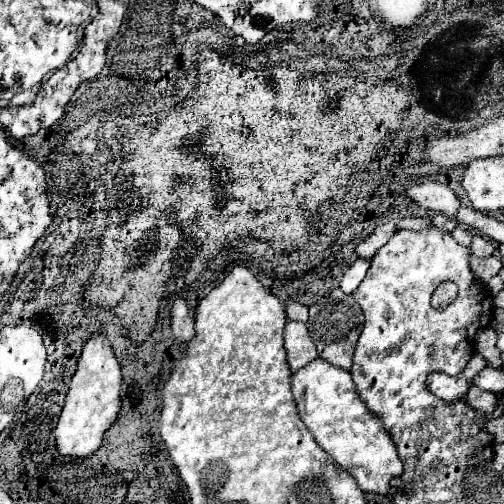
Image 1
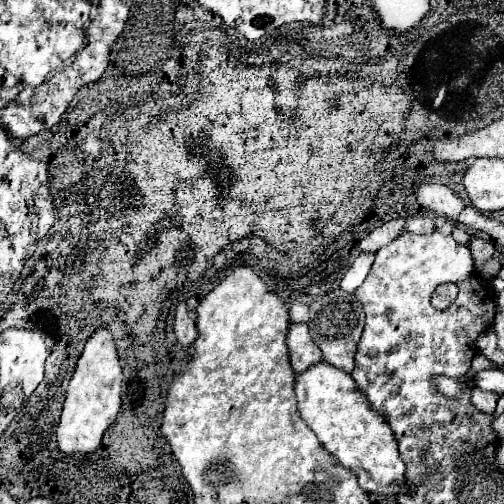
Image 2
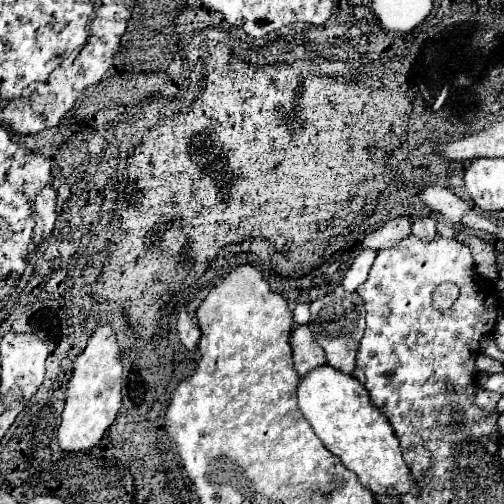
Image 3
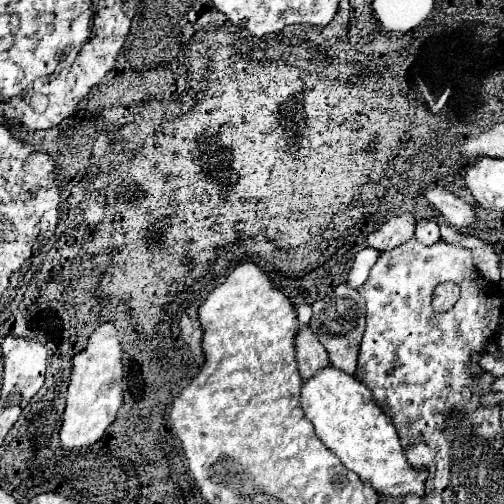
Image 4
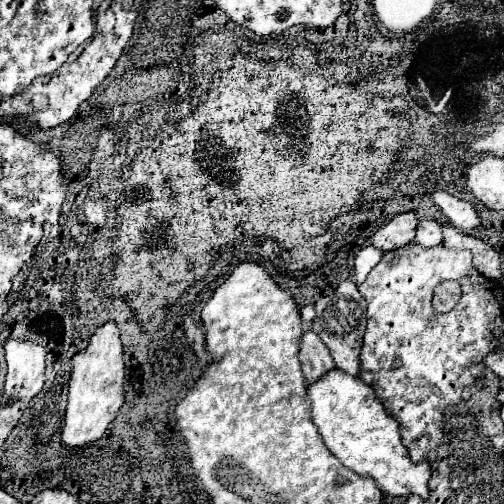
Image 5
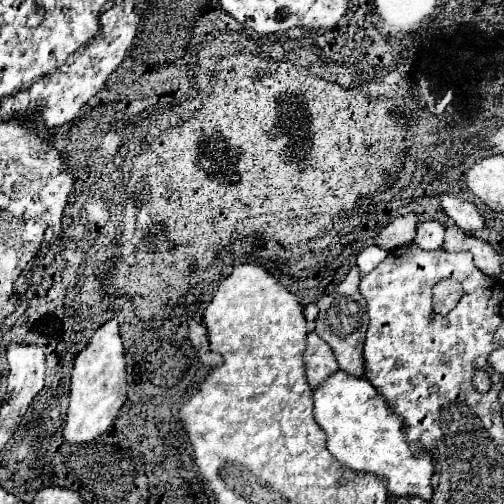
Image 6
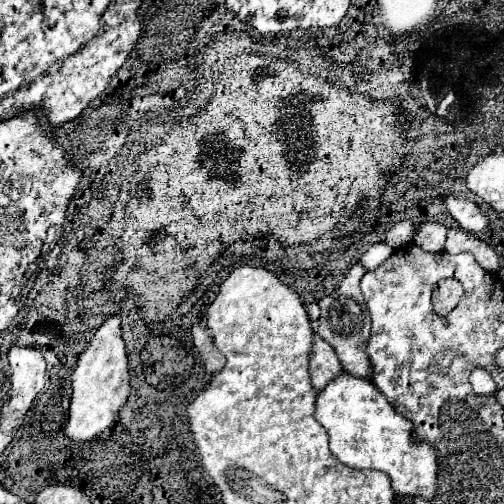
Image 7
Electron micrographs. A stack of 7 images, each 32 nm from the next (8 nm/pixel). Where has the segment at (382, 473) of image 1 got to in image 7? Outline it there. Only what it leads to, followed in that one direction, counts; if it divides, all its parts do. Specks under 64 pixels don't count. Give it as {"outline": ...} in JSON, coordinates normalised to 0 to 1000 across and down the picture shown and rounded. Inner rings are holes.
{"outline":[[[675,738],[627,786],[627,833],[643,845],[655,897],[690,929],[750,933],[774,944],[782,980],[857,992],[865,980],[865,897],[857,885],[813,873],[817,841],[782,817],[766,786],[726,750]]]}

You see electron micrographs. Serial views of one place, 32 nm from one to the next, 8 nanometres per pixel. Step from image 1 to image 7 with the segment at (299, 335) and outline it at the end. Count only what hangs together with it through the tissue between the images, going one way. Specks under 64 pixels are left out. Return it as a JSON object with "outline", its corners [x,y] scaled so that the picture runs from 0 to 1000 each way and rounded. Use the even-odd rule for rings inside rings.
{"outline":[[[623,667],[623,687],[619,687],[619,698],[611,702],[611,714],[615,714],[615,734],[611,734],[615,754],[627,774],[643,770],[643,762],[651,762],[659,746],[679,738],[663,694],[635,667]]]}

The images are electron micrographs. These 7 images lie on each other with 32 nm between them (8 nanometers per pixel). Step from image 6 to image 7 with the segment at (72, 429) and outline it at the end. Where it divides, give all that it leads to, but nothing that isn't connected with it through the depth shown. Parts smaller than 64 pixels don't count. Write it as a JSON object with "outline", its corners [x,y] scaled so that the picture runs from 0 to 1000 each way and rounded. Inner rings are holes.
{"outline":[[[218,627],[187,663],[175,690],[155,706],[151,734],[143,742],[143,790],[139,825],[131,841],[131,865],[139,873],[171,877],[202,861],[230,829],[234,813],[250,798],[258,778],[254,762],[254,710],[238,659],[234,627]]]}

